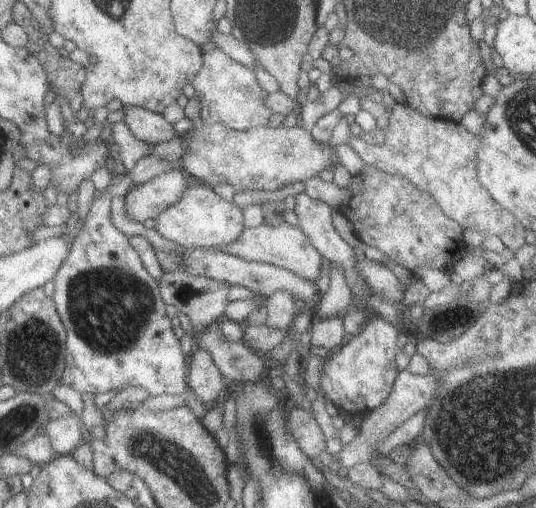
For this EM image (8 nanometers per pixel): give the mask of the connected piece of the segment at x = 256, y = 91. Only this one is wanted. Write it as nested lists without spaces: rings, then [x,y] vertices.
[[[218,48],[201,52],[201,66],[191,81],[194,97],[199,103],[199,117],[206,125],[219,123],[232,130],[244,130],[254,126],[266,126],[272,115],[262,105],[264,90],[254,77],[254,72],[232,61]]]

